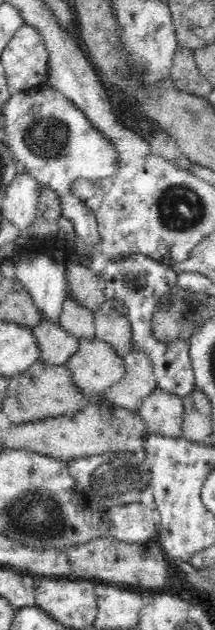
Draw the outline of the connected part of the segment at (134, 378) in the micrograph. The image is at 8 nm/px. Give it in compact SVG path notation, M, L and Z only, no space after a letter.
M138 348L123 355L125 374L105 393L110 404L130 411L137 411L140 402L157 387L152 360Z

